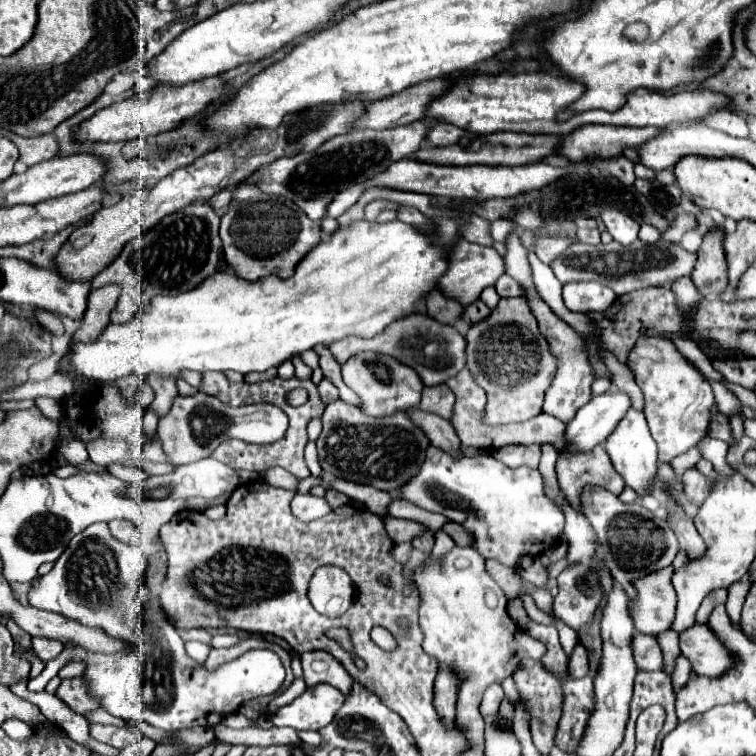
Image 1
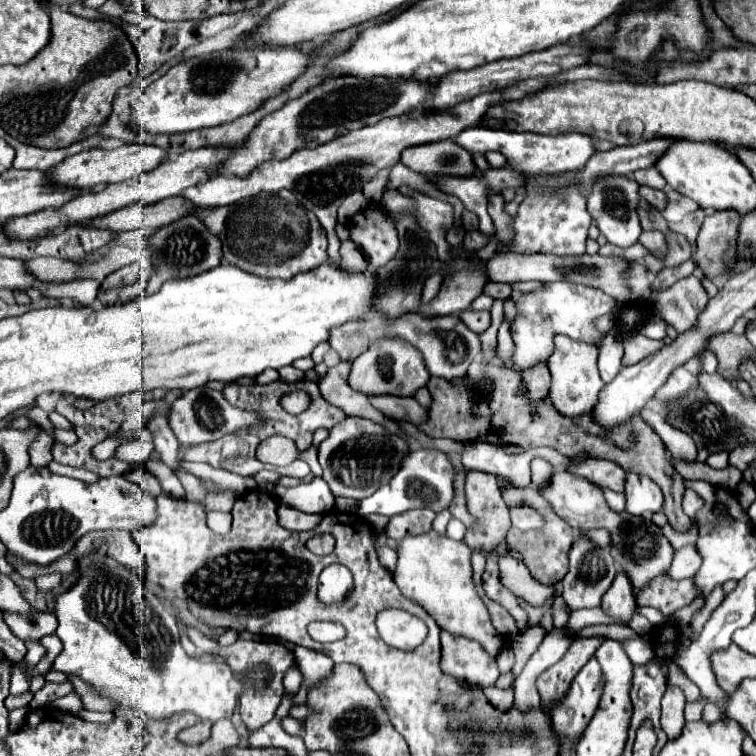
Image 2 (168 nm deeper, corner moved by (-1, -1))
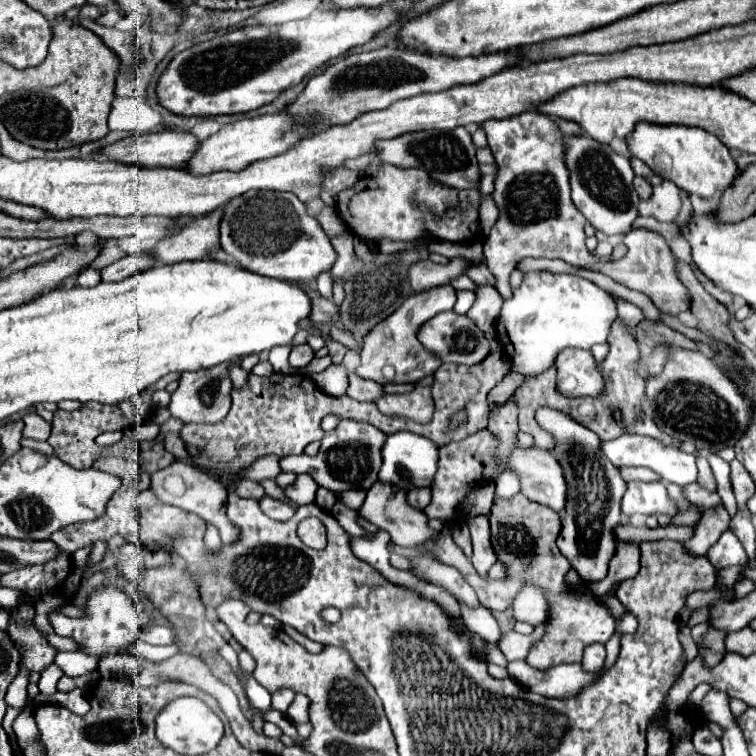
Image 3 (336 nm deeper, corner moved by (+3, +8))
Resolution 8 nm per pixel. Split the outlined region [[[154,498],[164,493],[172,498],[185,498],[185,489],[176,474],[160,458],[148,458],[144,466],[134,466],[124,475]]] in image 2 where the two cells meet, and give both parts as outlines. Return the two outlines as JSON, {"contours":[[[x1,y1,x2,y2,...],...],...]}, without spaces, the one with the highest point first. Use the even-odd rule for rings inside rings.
{"contours":[[[148,458,144,468,160,482,162,492,172,498,185,498,185,489,176,474,160,458]],[[134,466,131,470,126,472,124,477,125,479,132,481,132,483,136,483,143,491,152,494,154,498,163,493,158,479,150,474,144,466]]]}

